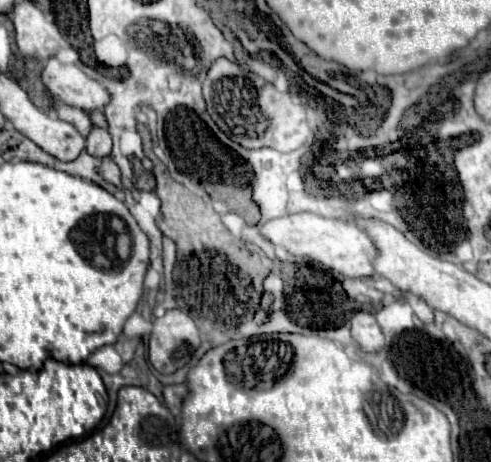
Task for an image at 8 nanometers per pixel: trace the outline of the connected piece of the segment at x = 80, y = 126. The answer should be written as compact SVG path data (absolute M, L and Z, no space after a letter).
M53 101L53 109L55 109L55 115L59 117L59 119L63 119L63 121L67 121L67 123L71 123L83 137L87 137L87 133L91 131L91 121L89 121L89 117L81 111L81 109L75 109L75 107L71 107L71 105L65 105L65 103L57 103L57 101Z

